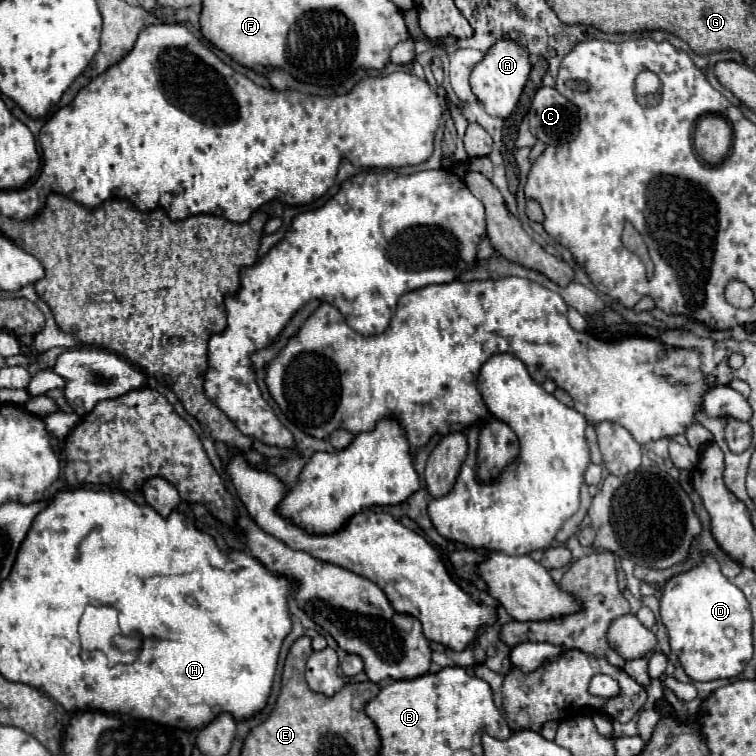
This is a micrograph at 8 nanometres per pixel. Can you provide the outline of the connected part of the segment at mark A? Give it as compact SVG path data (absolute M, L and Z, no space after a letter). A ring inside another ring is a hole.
M500 37L486 51L486 55L482 57L482 61L478 61L472 67L470 87L472 87L474 95L478 97L478 101L486 107L486 111L492 117L506 119L516 109L516 103L518 103L520 95L522 95L522 89L524 89L524 85L528 81L530 71L532 71L532 63L530 63L528 49L522 43L514 41L512 37Z

